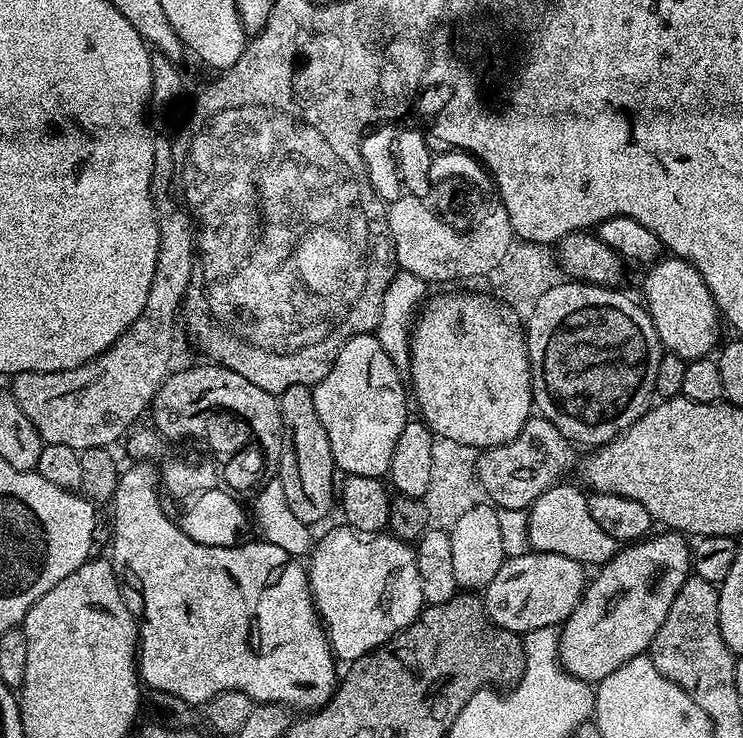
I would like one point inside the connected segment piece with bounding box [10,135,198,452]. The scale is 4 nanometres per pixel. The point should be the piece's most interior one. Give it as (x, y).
(89, 406)

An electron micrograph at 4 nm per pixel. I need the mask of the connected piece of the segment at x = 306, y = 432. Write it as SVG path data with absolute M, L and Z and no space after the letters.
M306 384L290 386L278 396L284 437L282 438L282 458L278 479L294 510L298 522L312 525L334 507L333 473L336 463L330 450L330 438L326 438L326 426L318 419L318 410L314 410L314 394Z

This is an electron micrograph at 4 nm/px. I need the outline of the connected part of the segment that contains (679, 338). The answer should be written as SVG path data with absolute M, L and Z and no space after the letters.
M661 258L648 270L644 276L642 300L658 330L661 345L686 362L705 359L711 353L708 351L721 343L722 317L702 274L698 274L690 261L675 258Z

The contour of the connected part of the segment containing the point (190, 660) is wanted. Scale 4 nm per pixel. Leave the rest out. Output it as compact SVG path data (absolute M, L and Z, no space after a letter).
M132 462L132 465L130 465L129 468L125 467L123 471L121 471L120 477L118 478L118 486L114 490L114 494L110 501L110 507L112 507L112 553L110 553L110 559L112 562L112 569L115 570L116 577L120 579L120 589L124 595L126 606L132 611L132 615L135 616L138 621L138 667L140 670L141 681L143 681L147 687L149 684L149 689L157 692L165 692L166 694L174 694L193 706L203 706L208 703L210 698L214 698L226 690L238 690L258 704L286 704L293 710L299 710L299 708L308 708L304 710L319 710L320 707L332 697L332 693L336 691L336 685L338 683L338 672L336 676L336 667L338 667L338 661L336 657L332 655L332 648L328 644L328 634L325 632L323 624L320 623L320 615L316 612L316 603L312 600L312 591L308 585L308 574L305 565L301 563L297 557L286 554L286 550L282 550L282 546L274 546L267 542L259 542L260 544L246 544L246 542L239 542L230 546L210 546L202 545L202 543L194 541L192 538L186 536L172 516L170 518L164 513L164 508L160 505L161 493L158 491L161 484L162 481L155 463L152 465L152 462Z

